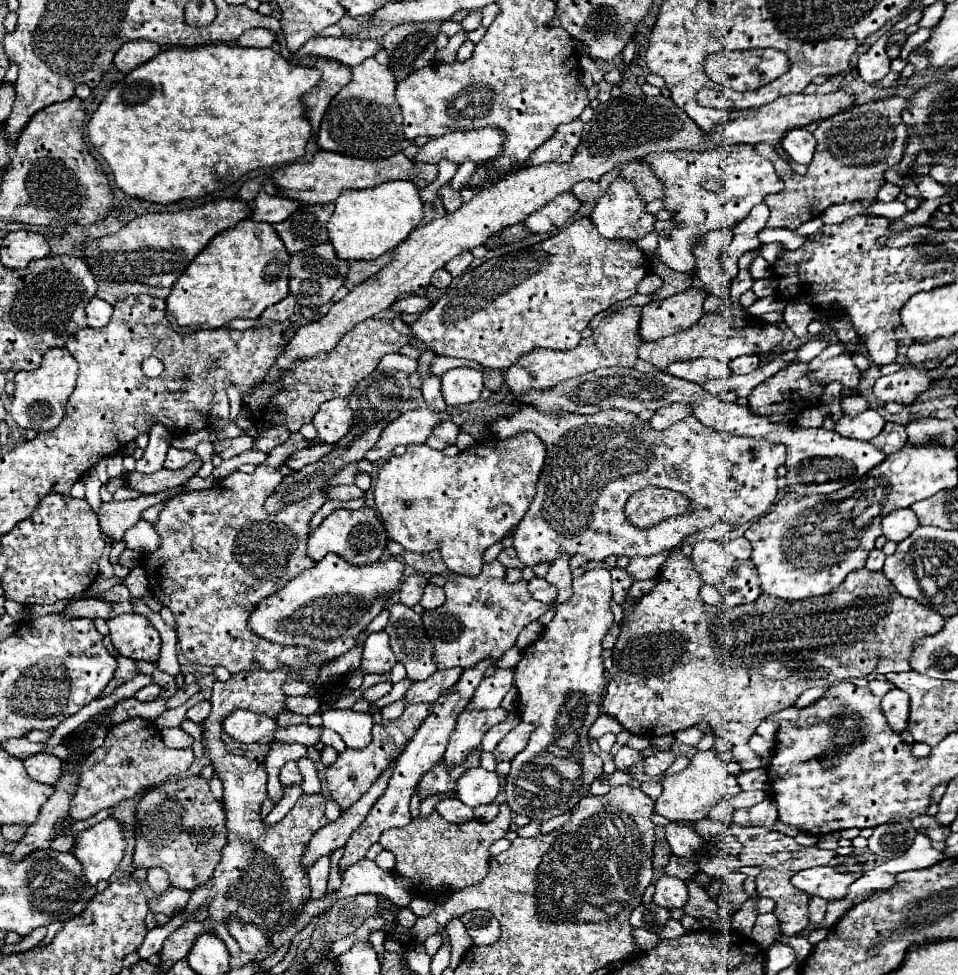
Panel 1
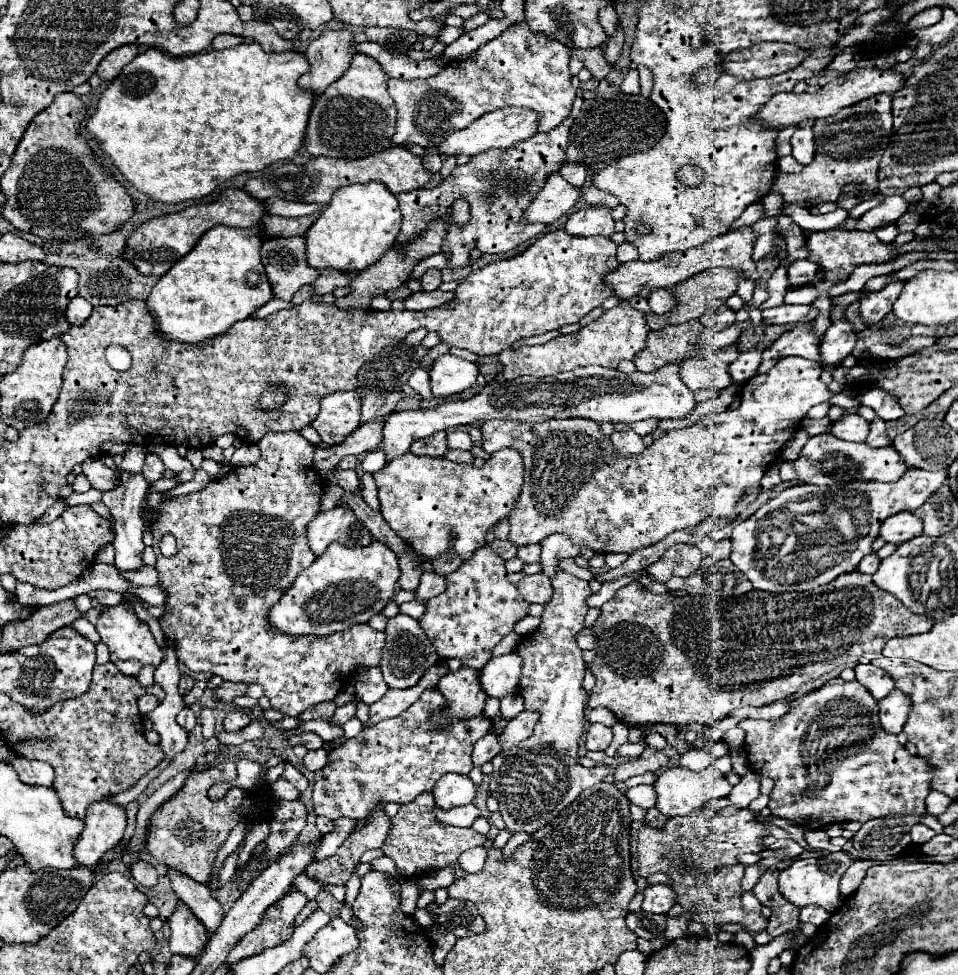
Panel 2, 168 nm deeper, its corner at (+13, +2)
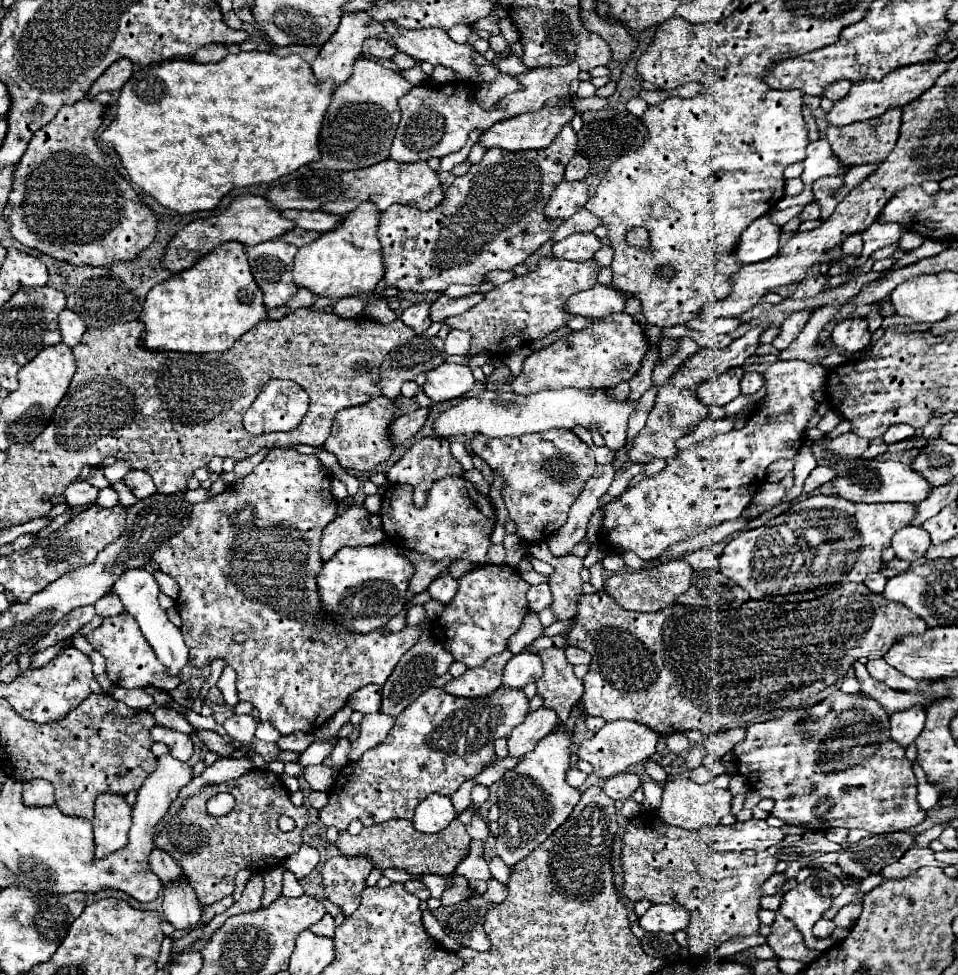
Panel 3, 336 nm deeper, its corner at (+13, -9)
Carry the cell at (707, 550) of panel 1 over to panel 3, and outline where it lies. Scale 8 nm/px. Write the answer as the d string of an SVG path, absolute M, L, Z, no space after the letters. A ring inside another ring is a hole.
M668 560L658 564L656 568L642 568L638 572L618 572L604 582L604 592L612 596L612 600L624 610L658 612L672 606L676 598L688 590L690 576L692 568L688 568L686 560Z

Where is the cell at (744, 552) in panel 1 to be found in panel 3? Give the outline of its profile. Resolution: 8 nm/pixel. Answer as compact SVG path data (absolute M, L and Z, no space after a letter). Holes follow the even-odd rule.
M696 550L696 552L690 552L690 554L684 554L684 560L686 560L694 570L706 570L706 568L718 570L718 564L716 564L716 562L714 562L714 566L710 566L710 558L714 558L710 550Z

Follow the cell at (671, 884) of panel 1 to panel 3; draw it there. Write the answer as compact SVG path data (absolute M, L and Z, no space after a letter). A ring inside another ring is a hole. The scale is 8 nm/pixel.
M658 904L648 908L648 912L640 916L638 922L646 932L674 934L688 926L690 914L684 906L678 906L678 904Z

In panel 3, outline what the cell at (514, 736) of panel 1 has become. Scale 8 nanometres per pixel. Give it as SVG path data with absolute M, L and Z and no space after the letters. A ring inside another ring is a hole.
M540 708L540 710L530 712L526 720L520 726L516 726L512 736L508 738L510 756L522 758L524 754L532 752L538 740L548 736L558 724L560 724L558 714L552 712L550 708Z

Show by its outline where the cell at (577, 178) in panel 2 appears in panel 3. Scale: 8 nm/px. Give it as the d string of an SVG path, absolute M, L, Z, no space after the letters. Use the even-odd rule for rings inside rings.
M576 154L566 166L566 180L570 180L570 182L584 180L586 172L588 172L588 160L582 154Z

